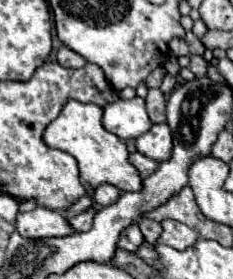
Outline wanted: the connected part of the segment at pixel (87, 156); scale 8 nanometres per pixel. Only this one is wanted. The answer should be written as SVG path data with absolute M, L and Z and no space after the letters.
M70 100L60 116L48 124L46 132L44 132L44 142L50 148L58 148L62 152L72 154L78 160L78 168L80 168L80 182L86 188L86 196L82 196L68 212L66 216L74 216L82 210L86 210L88 206L92 206L92 198L94 198L94 190L102 184L112 184L122 192L140 192L142 190L142 176L140 172L130 164L128 160L128 150L126 144L112 132L108 132L102 126L102 108L96 104L82 104L76 100Z

